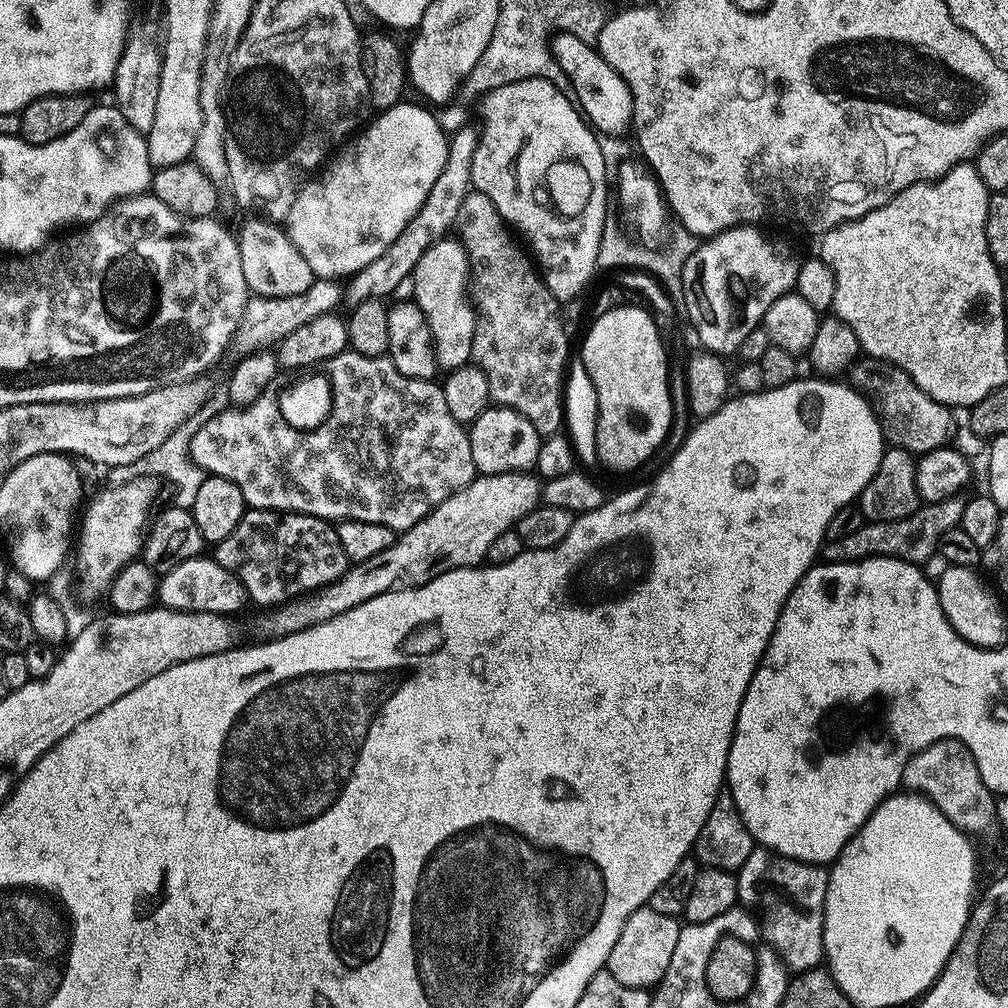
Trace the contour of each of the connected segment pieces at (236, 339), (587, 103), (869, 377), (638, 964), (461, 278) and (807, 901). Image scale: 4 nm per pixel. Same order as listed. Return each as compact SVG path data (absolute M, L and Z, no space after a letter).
M318 278L310 286L310 290L306 290L306 294L294 294L290 298L270 298L269 296L249 295L244 313L240 319L240 325L236 328L235 334L232 336L230 345L231 355L236 355L236 358L253 356L256 352L275 349L281 342L296 335L298 329L306 326L312 320L317 320L319 316L328 316L337 311L336 307L341 307L342 304L342 288L336 280L325 280Z
M561 32L555 35L550 42L552 58L556 62L557 69L572 83L572 88L576 91L574 95L575 103L581 113L586 117L589 125L597 133L605 132L608 136L620 136L632 127L632 92L626 86L626 82L620 77L609 64L600 56L591 43L583 41L574 34Z
M860 358L852 365L847 376L847 383L851 387L871 398L870 403L880 420L884 439L891 447L901 448L913 454L923 454L953 443L952 435L956 432L956 420L952 417L955 416L953 409L930 398L930 394L923 392L897 364L887 364L885 360Z
M647 906L638 909L626 918L626 926L622 926L622 934L618 934L618 942L614 942L614 948L610 950L606 971L618 978L622 986L651 989L660 983L670 966L670 958L674 958L681 927L681 921L675 916L658 914L658 910Z
M441 238L434 241L418 258L410 277L411 299L422 310L430 326L432 345L436 351L436 367L440 370L460 368L472 360L472 343L476 329L476 310L470 303L468 256L459 239Z
M756 846L735 877L739 903L744 906L756 904L755 915L763 943L771 946L785 969L799 974L821 967L828 872L821 865L807 864L789 856L780 856L771 848Z

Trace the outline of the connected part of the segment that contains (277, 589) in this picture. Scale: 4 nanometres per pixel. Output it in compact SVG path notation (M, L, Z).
M266 508L245 511L232 533L215 545L214 559L231 572L243 573L248 579L246 587L249 593L256 595L257 592L260 596L269 596L270 599L276 600L272 602L283 601L287 596L303 596L315 592L318 588L324 588L339 580L350 566L346 550L342 550L342 542L338 542L338 534L329 521L320 520L317 516L303 516L300 512L273 512Z

